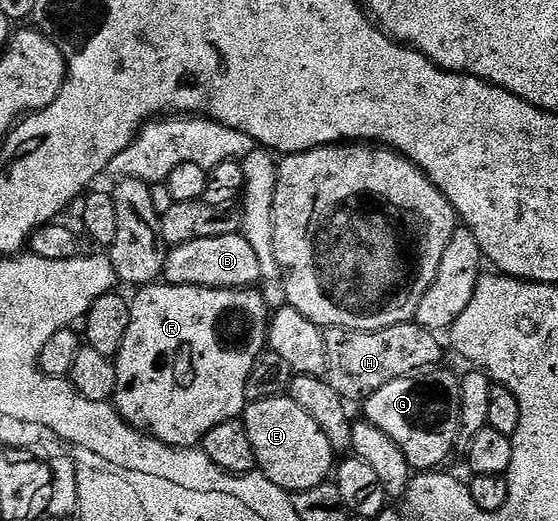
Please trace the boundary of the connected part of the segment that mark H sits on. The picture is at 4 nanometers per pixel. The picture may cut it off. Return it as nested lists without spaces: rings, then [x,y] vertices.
[[[414,322],[372,332],[328,328],[324,331],[323,338],[327,355],[325,379],[348,402],[365,402],[373,394],[377,394],[377,390],[381,390],[385,382],[393,382],[393,378],[413,374],[422,368],[434,368],[443,356],[443,348],[439,345],[440,337]]]

